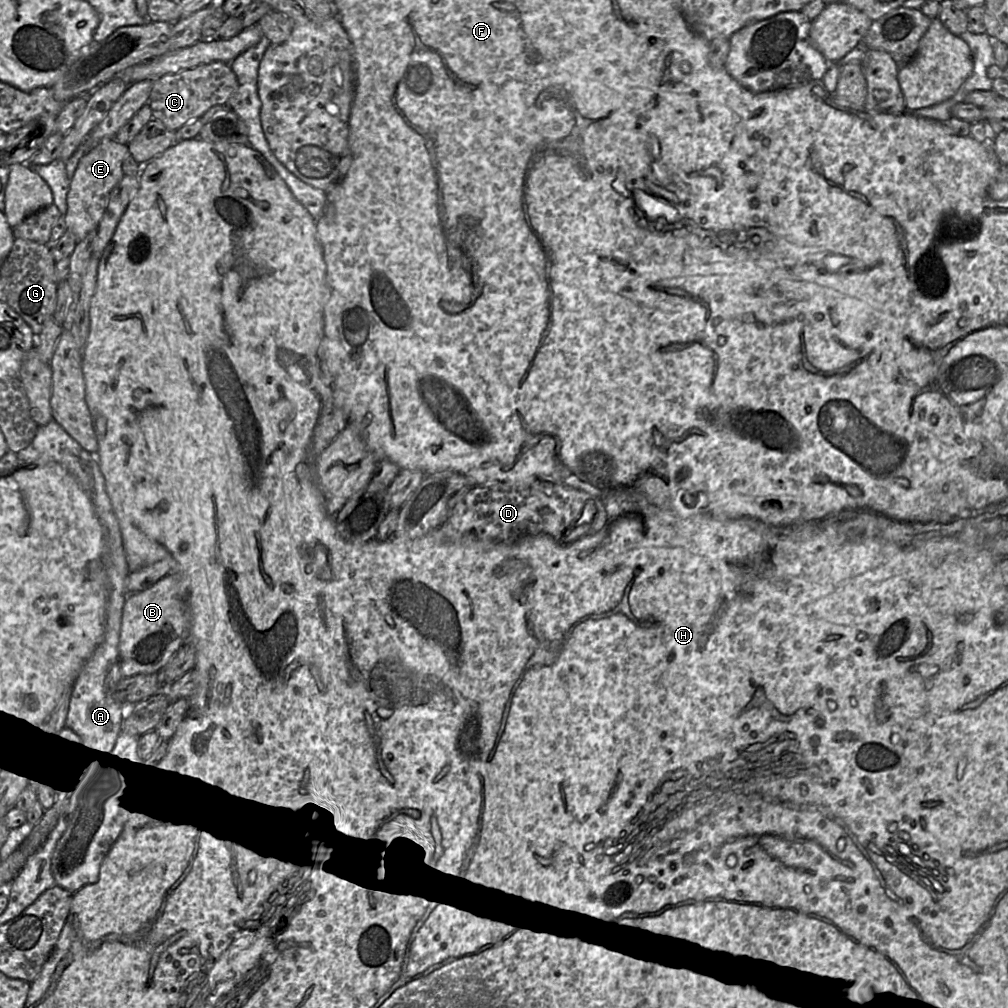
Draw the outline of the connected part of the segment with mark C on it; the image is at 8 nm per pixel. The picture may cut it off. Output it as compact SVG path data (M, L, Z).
M216 61L166 74L154 80L147 104L151 109L152 118L176 131L187 122L200 118L212 106L227 103L236 88L236 76L229 63Z

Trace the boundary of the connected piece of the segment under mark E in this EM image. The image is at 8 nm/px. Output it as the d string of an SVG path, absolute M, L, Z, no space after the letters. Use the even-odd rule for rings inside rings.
M111 138L103 140L80 158L70 182L65 214L66 229L73 233L77 242L83 240L91 231L97 230L110 193L124 176L122 163L128 154L130 153L127 145Z

